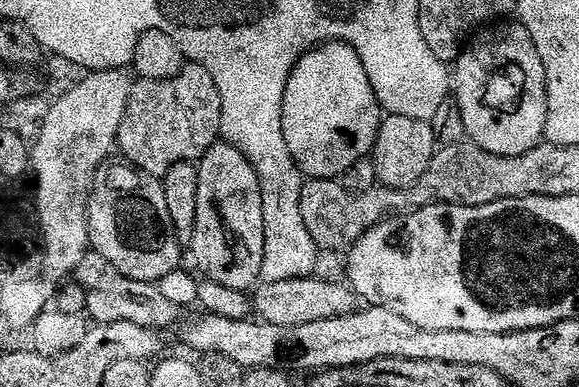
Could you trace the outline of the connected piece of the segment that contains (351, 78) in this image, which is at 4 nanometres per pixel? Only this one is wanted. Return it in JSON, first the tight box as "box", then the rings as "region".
{"box":[276,39,376,160],"region":[[[337,39],[328,40],[324,48],[310,51],[297,62],[296,68],[289,74],[276,127],[281,147],[283,144],[285,155],[290,160],[298,158],[298,152],[314,152],[312,144],[322,144],[322,132],[330,130],[330,122],[314,114],[346,114],[346,122],[362,122],[362,146],[371,148],[376,140],[376,128],[372,128],[370,115],[372,97],[365,69],[368,61],[356,52],[354,46],[348,46],[346,40]]]}

